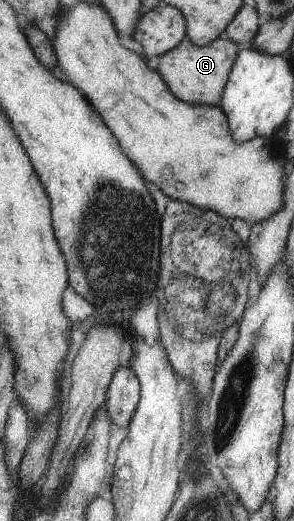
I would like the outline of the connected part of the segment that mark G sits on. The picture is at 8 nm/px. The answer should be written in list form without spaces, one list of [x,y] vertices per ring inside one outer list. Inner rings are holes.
[[[224,36],[207,45],[195,45],[190,39],[184,39],[178,47],[159,56],[156,71],[166,81],[170,92],[184,102],[193,105],[220,106],[222,92],[226,90],[231,68],[239,56],[240,46]]]

